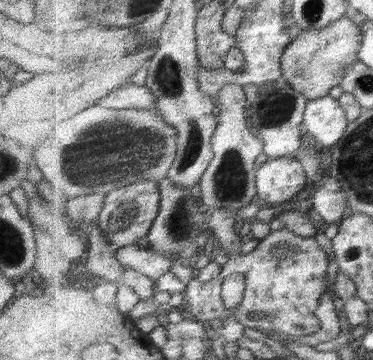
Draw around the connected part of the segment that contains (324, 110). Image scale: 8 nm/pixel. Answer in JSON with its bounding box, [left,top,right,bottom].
[304,95,351,151]

